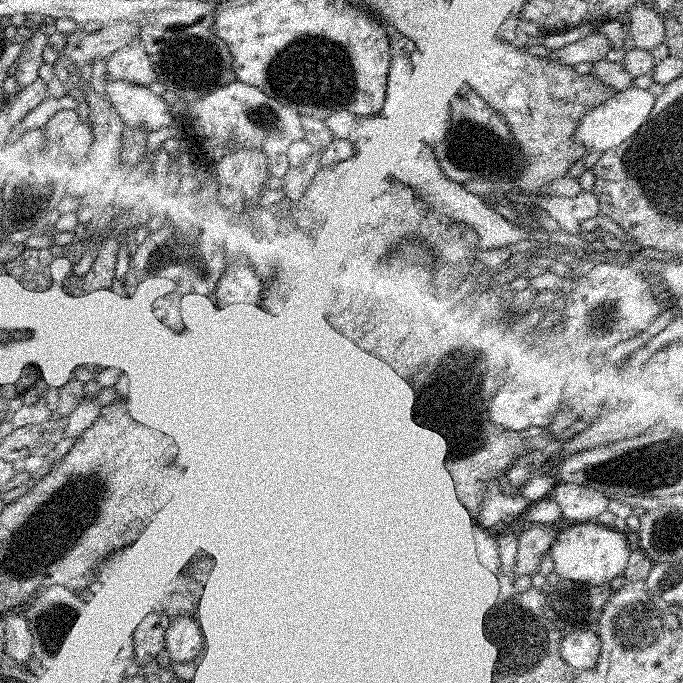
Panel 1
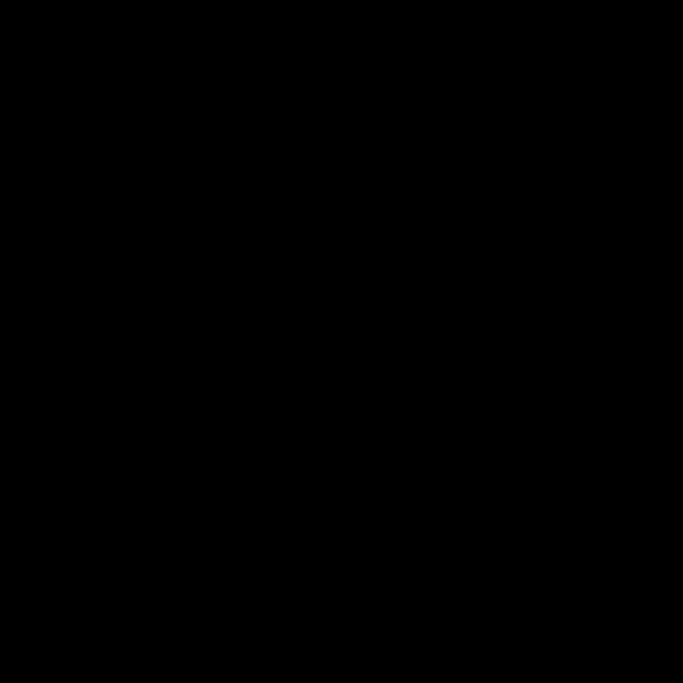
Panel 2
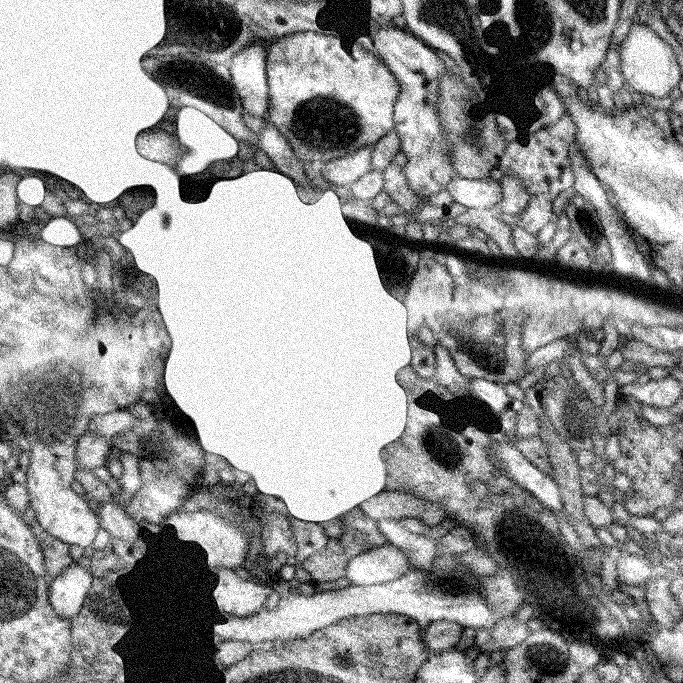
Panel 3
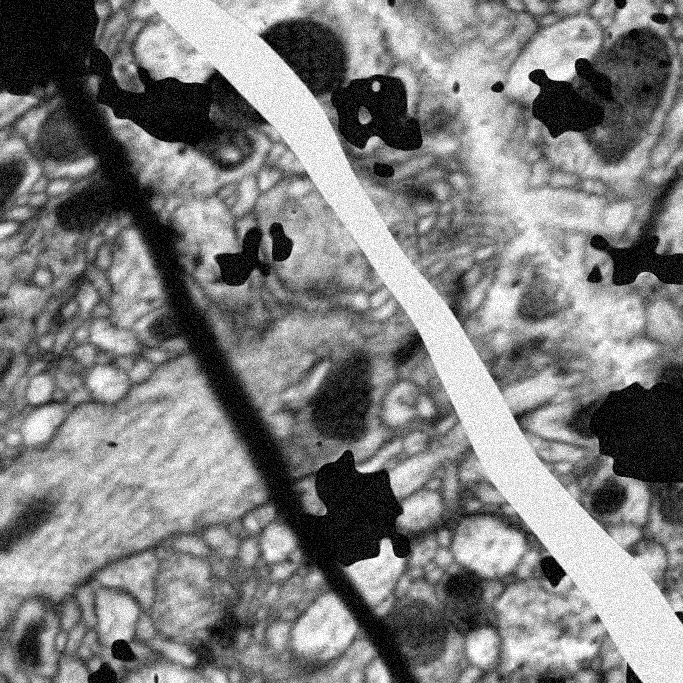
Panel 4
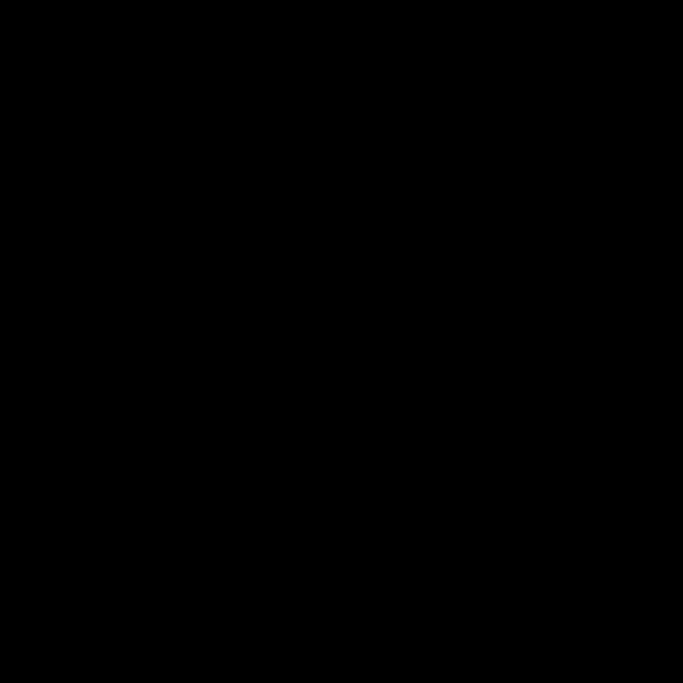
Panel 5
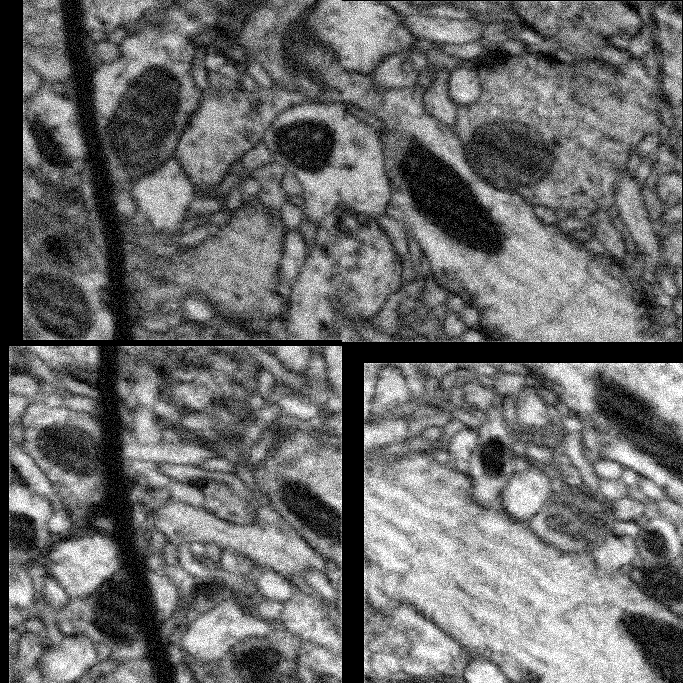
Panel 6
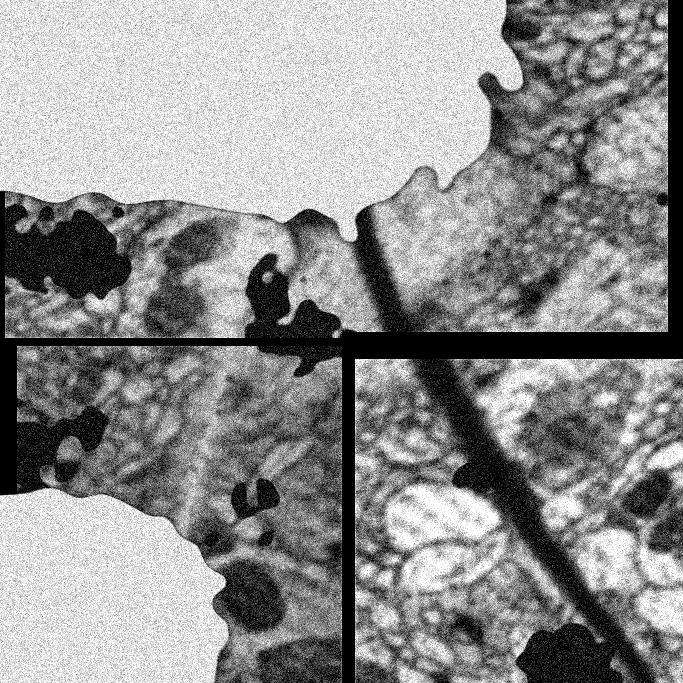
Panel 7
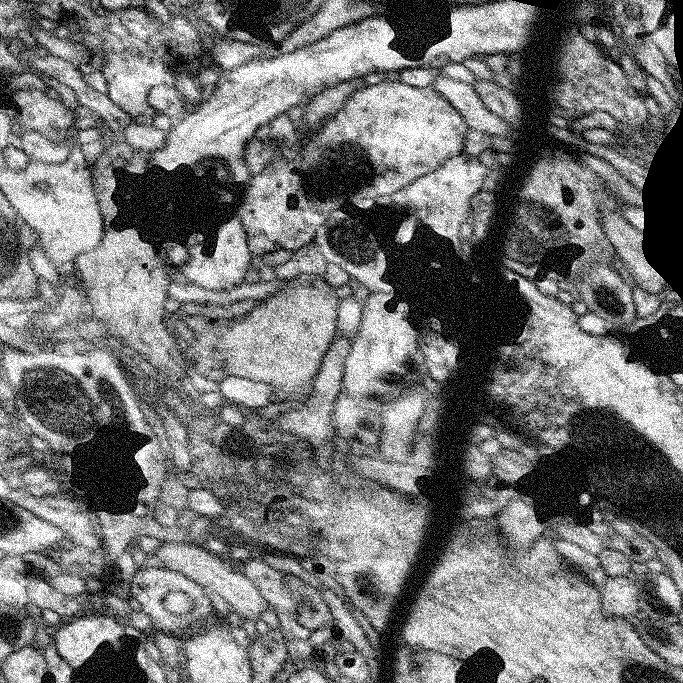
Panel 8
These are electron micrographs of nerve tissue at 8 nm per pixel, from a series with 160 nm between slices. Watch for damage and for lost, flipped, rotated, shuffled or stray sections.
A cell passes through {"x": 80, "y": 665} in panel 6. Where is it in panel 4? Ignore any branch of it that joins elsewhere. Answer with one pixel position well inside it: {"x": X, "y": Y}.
{"x": 483, "y": 646}

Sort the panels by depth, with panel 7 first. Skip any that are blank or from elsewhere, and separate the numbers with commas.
7, 3, 1, 4, 8, 6

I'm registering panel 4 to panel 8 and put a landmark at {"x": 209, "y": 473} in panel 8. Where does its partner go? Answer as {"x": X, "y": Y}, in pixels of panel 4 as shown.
{"x": 367, "y": 393}

